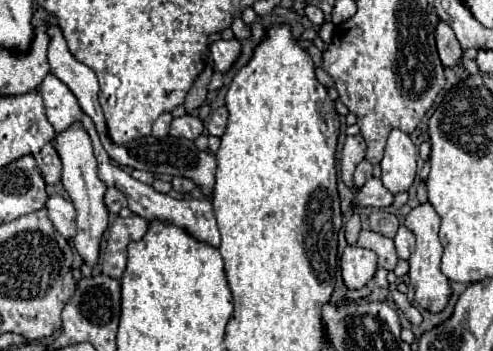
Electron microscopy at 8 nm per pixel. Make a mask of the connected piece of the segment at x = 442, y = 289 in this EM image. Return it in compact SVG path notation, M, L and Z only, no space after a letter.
M421 203L417 207L413 207L409 211L409 215L405 217L405 227L415 235L417 239L417 245L415 245L415 251L411 253L411 259L409 259L409 277L411 277L411 285L415 289L415 301L419 307L425 307L433 313L439 313L449 295L451 295L451 285L449 285L449 279L439 271L439 261L441 261L441 255L443 255L443 247L439 243L439 215L435 213L435 207L431 203Z

